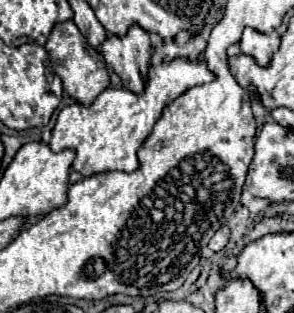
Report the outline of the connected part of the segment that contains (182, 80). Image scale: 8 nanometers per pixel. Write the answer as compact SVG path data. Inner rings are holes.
M176 58L172 62L152 66L142 94L134 94L128 88L106 88L88 108L82 104L72 104L60 110L48 146L52 152L74 150L76 158L72 162L72 168L84 178L110 170L134 172L140 166L136 150L152 132L152 126L162 114L162 108L184 94L184 90L212 82L212 78L214 74L204 66L204 62L192 62L186 58Z

